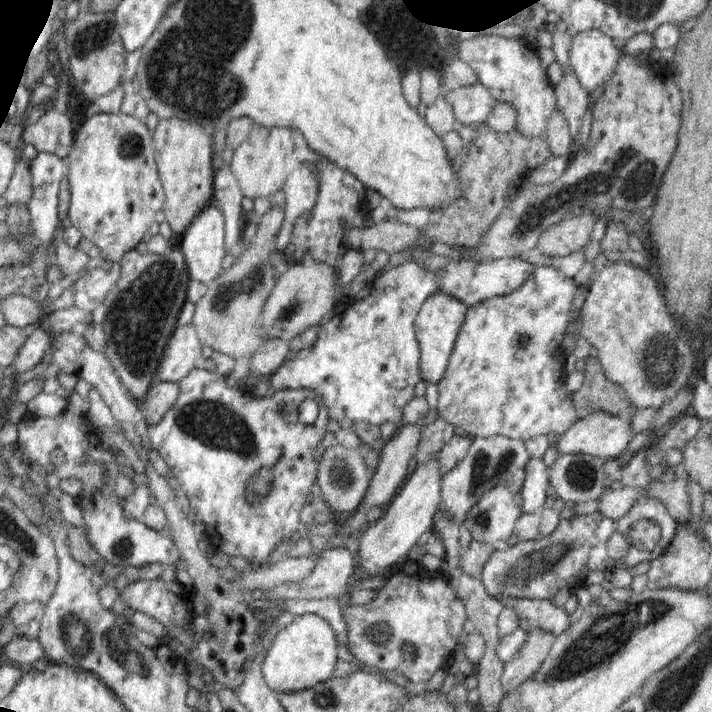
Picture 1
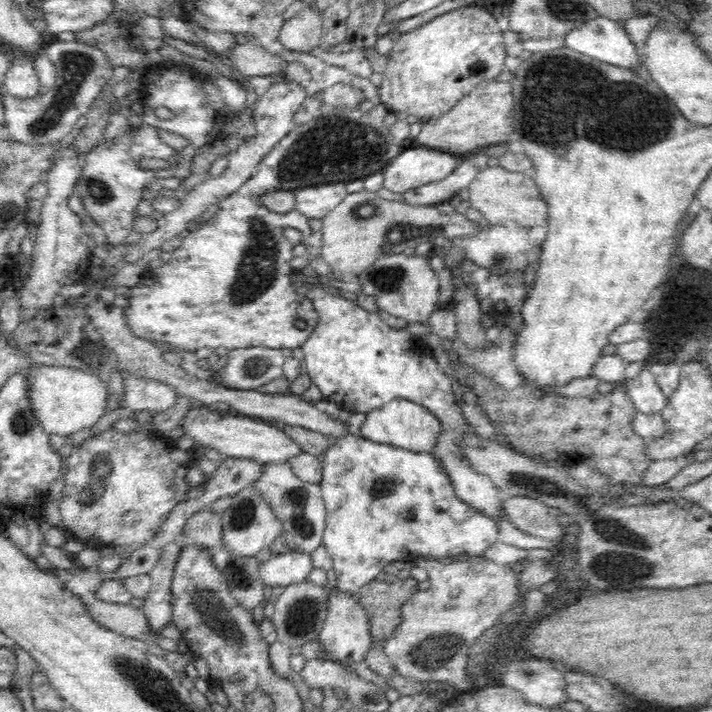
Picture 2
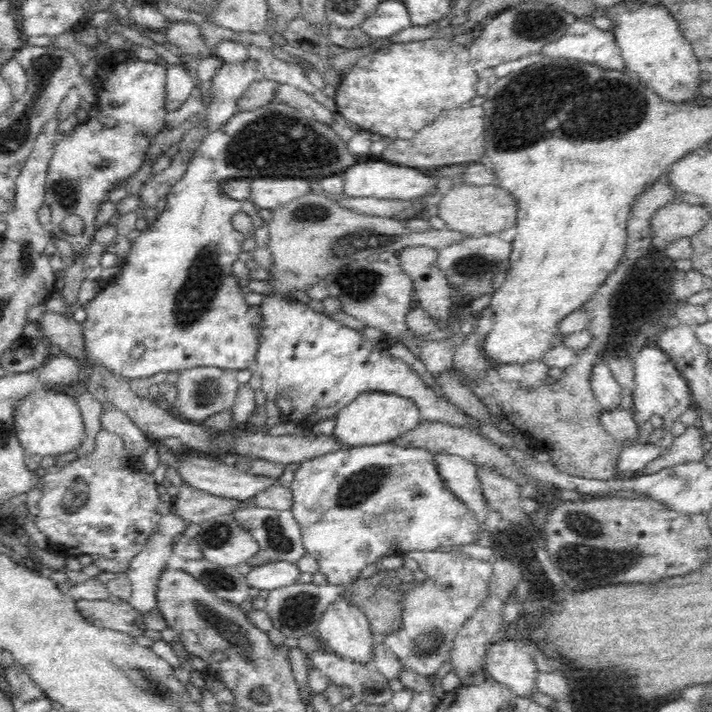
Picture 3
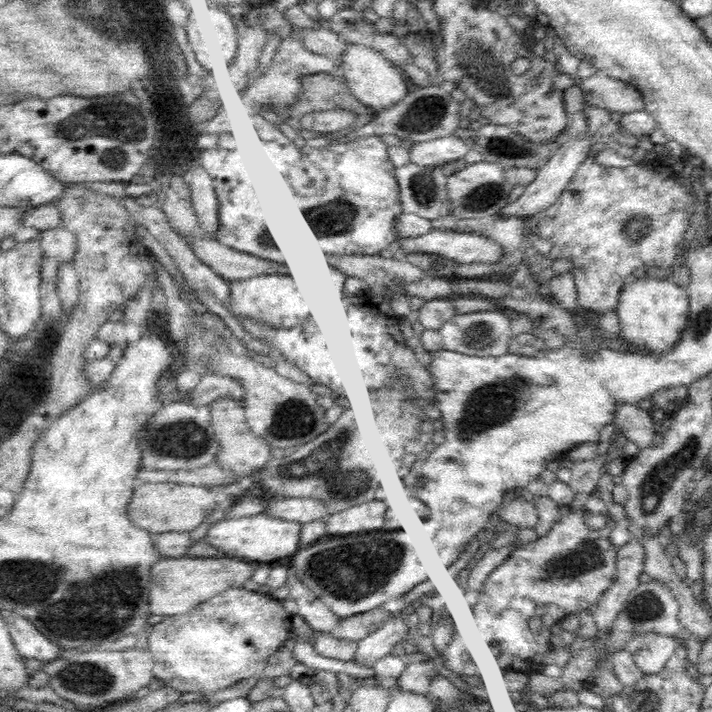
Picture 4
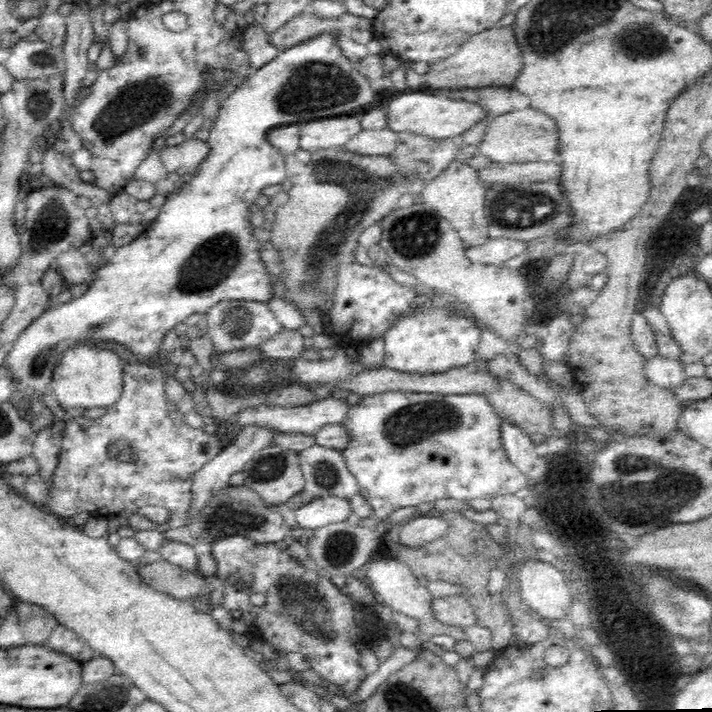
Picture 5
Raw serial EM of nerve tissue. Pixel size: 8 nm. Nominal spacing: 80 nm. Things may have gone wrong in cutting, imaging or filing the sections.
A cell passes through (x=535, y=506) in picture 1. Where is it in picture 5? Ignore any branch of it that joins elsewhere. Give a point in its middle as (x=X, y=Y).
(x=334, y=510)

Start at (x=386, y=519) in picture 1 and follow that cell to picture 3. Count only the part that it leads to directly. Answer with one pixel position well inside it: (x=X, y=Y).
(x=227, y=481)

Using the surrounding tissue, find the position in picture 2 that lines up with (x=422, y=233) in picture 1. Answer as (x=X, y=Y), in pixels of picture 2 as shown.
(x=486, y=387)

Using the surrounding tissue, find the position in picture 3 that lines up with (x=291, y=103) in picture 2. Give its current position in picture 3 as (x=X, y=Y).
(x=233, y=89)

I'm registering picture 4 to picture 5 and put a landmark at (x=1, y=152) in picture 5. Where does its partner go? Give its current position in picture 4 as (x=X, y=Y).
(x=695, y=561)

